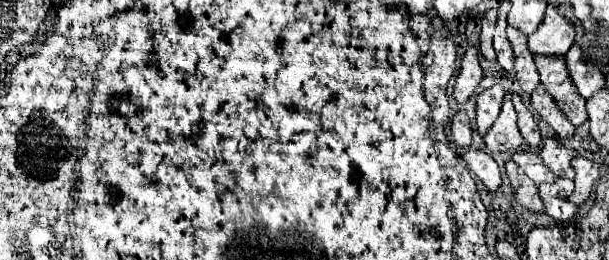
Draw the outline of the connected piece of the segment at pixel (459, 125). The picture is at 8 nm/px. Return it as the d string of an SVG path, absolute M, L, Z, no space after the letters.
M459 111L453 121L451 121L451 135L453 135L453 141L461 147L469 147L471 145L471 135L473 135L473 125L467 117L465 111Z

